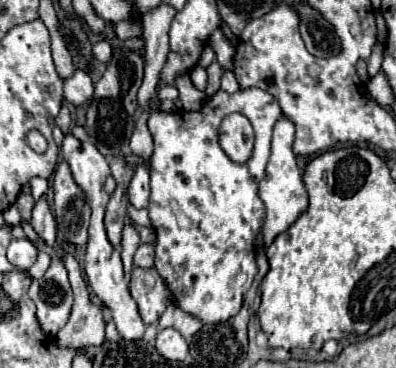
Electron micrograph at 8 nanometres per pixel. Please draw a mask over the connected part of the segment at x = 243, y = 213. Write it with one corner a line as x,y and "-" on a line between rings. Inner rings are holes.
260,88
240,90
228,94
218,90
202,110
198,112
152,112
148,120
148,128
154,138
154,152
148,160
150,174
150,220
156,232
156,260
154,266
166,286
172,292
174,302
200,322
224,322
234,316
244,296
258,274
256,258
254,258
254,238
262,228
264,220
264,204
258,196
258,182
264,178
266,162
270,158
270,140
272,128
282,116
282,110
276,98
-
232,112
242,112
256,134
254,154
246,164
228,162
228,156
218,146
218,126
224,116

